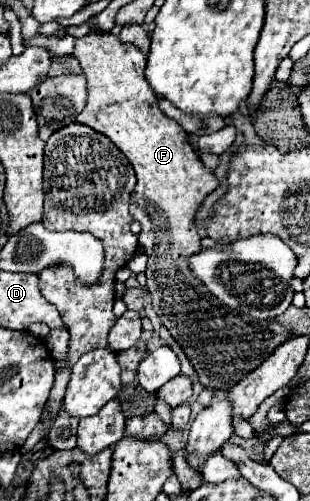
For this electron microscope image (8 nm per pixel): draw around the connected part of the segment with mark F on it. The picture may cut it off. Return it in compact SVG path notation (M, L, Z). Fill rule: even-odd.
M90 31L88 35L76 39L72 57L80 61L80 67L84 69L88 81L88 103L76 121L92 127L94 131L104 133L126 155L138 177L134 195L130 197L130 215L142 225L138 241L148 255L146 285L152 295L154 311L158 313L162 325L168 327L172 337L178 341L178 345L192 361L194 369L198 371L200 383L212 391L230 389L250 371L254 371L280 343L284 343L290 337L288 327L276 321L256 321L242 315L240 311L224 307L212 293L208 293L208 289L204 289L204 285L188 269L184 257L194 255L202 249L200 247L202 237L196 233L194 227L194 213L202 203L202 199L218 187L218 181L214 173L200 163L198 155L194 153L194 149L186 139L186 131L174 119L168 119L160 111L158 97L152 93L144 77L146 55L138 47L122 43L110 31Z

